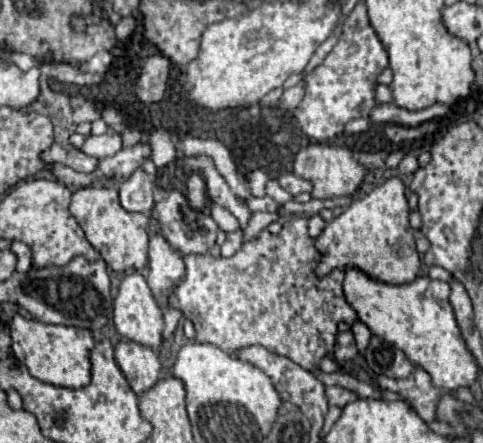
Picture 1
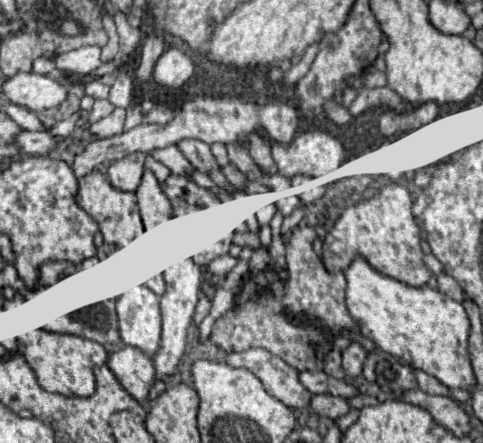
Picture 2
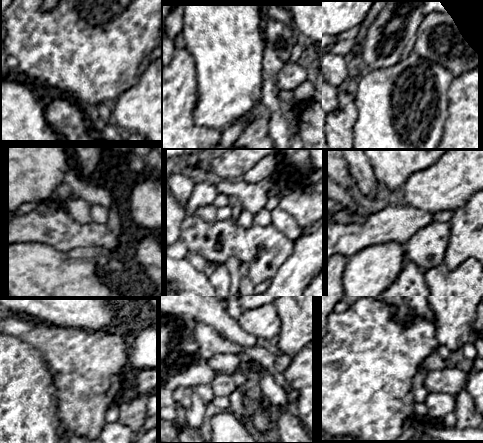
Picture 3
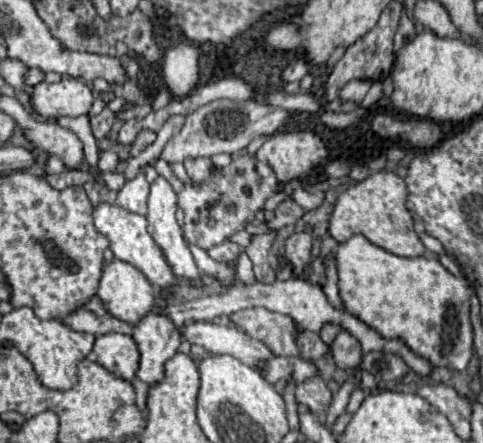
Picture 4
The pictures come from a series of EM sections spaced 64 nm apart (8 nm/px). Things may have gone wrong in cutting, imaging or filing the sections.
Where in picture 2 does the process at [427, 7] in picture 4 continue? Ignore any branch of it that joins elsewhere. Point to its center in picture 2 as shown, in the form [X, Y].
[448, 17]

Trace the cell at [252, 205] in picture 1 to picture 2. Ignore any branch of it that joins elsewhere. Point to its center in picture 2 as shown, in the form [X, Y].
[266, 213]

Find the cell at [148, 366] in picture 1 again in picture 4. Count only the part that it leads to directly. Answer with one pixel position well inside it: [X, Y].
[118, 353]

